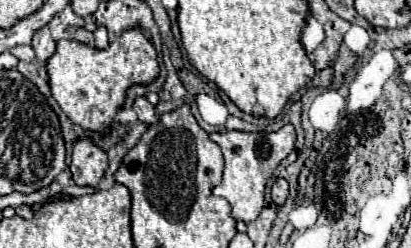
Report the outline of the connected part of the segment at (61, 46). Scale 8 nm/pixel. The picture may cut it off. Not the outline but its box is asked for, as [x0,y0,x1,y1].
[46,28,158,132]

